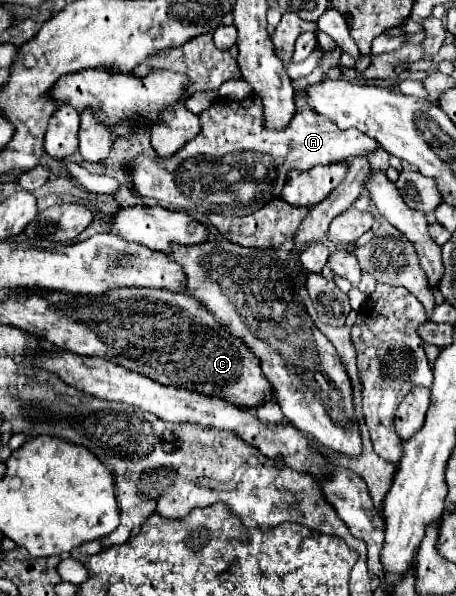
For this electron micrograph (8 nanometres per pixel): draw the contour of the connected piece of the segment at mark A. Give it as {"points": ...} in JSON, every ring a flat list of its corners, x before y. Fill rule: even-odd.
{"points":[[337,45,333,51,323,54,321,65,313,69,311,75,293,81,297,117,293,117,293,125,289,125,289,129,281,133,265,131,261,125,261,99,257,95,243,101,215,101,199,115,201,133,181,147,173,157,165,161,145,155,135,157,129,167,133,187,147,199,187,213,245,217,279,197,287,171,291,169,305,171,313,165,349,165,349,161,355,157,369,159,369,155,377,151,377,141,357,129,339,131,337,125,325,121,325,117,317,117,317,113,305,105,305,97,301,97,301,89,321,81,327,69,339,63,342,53]]}

